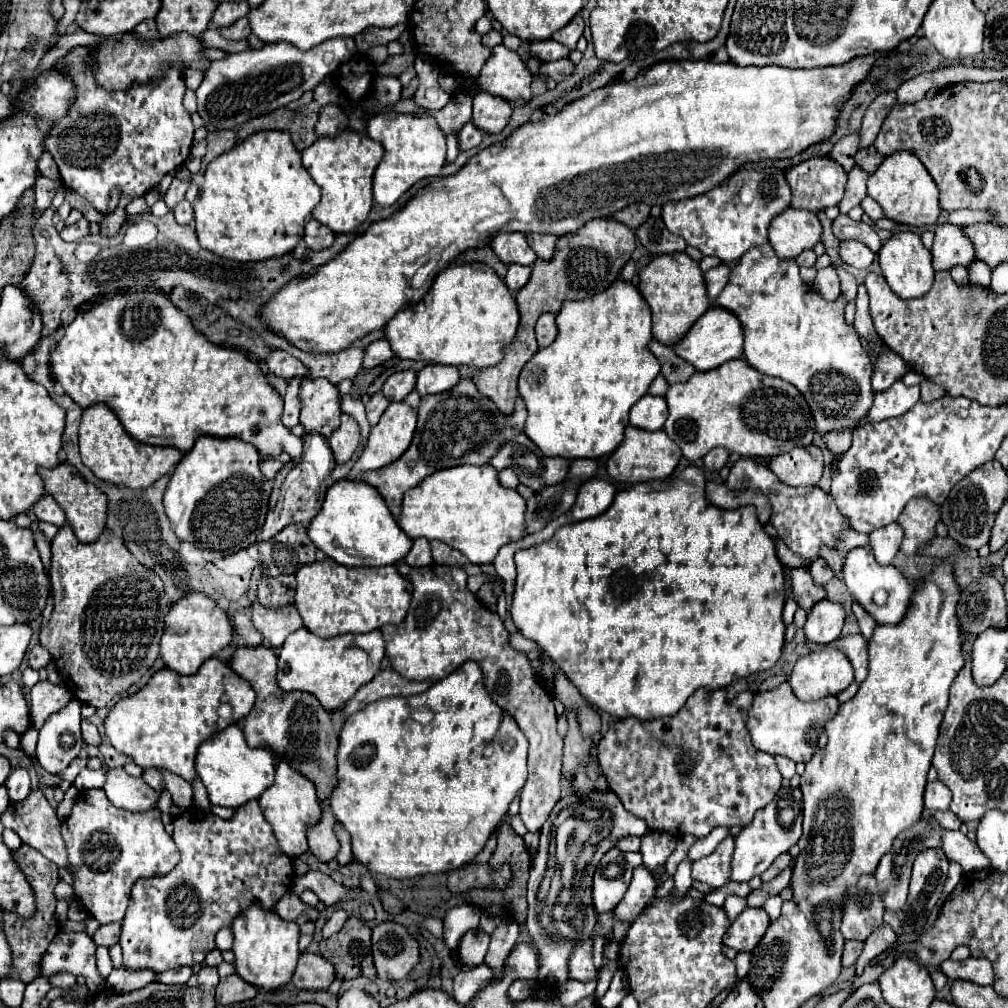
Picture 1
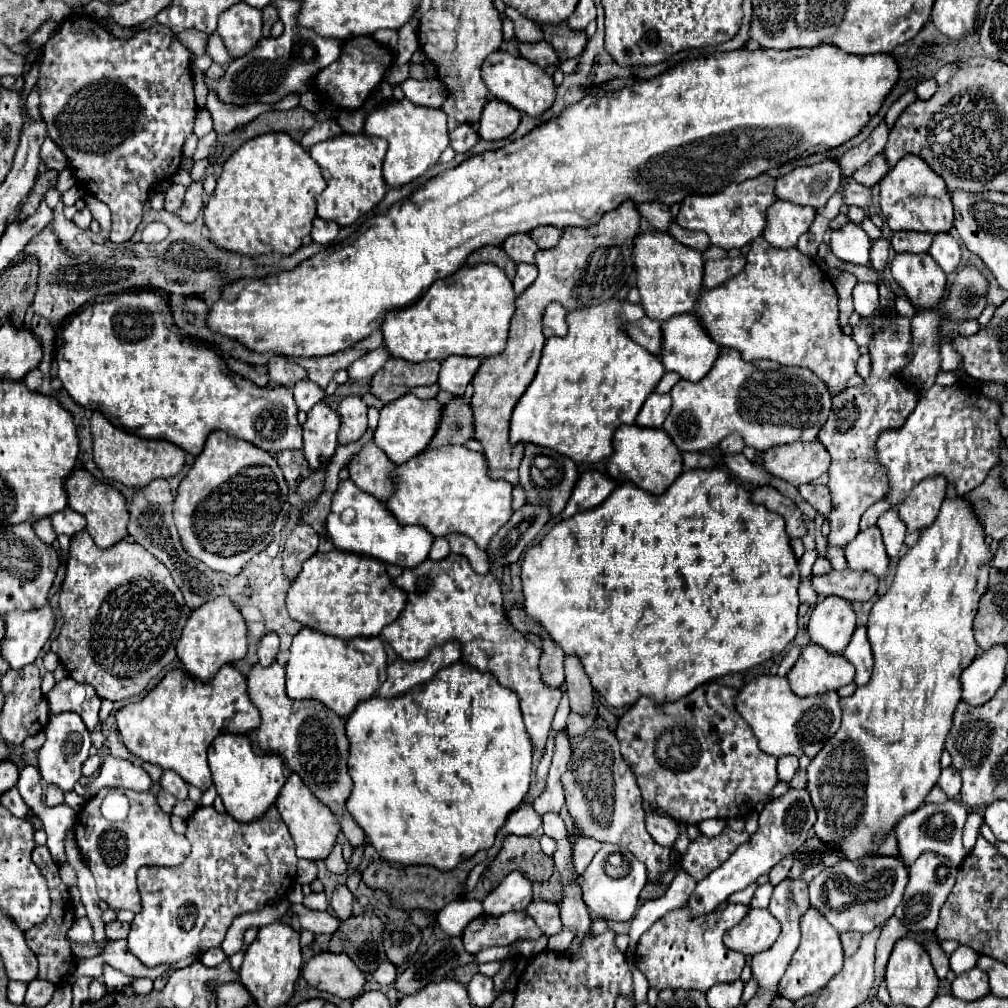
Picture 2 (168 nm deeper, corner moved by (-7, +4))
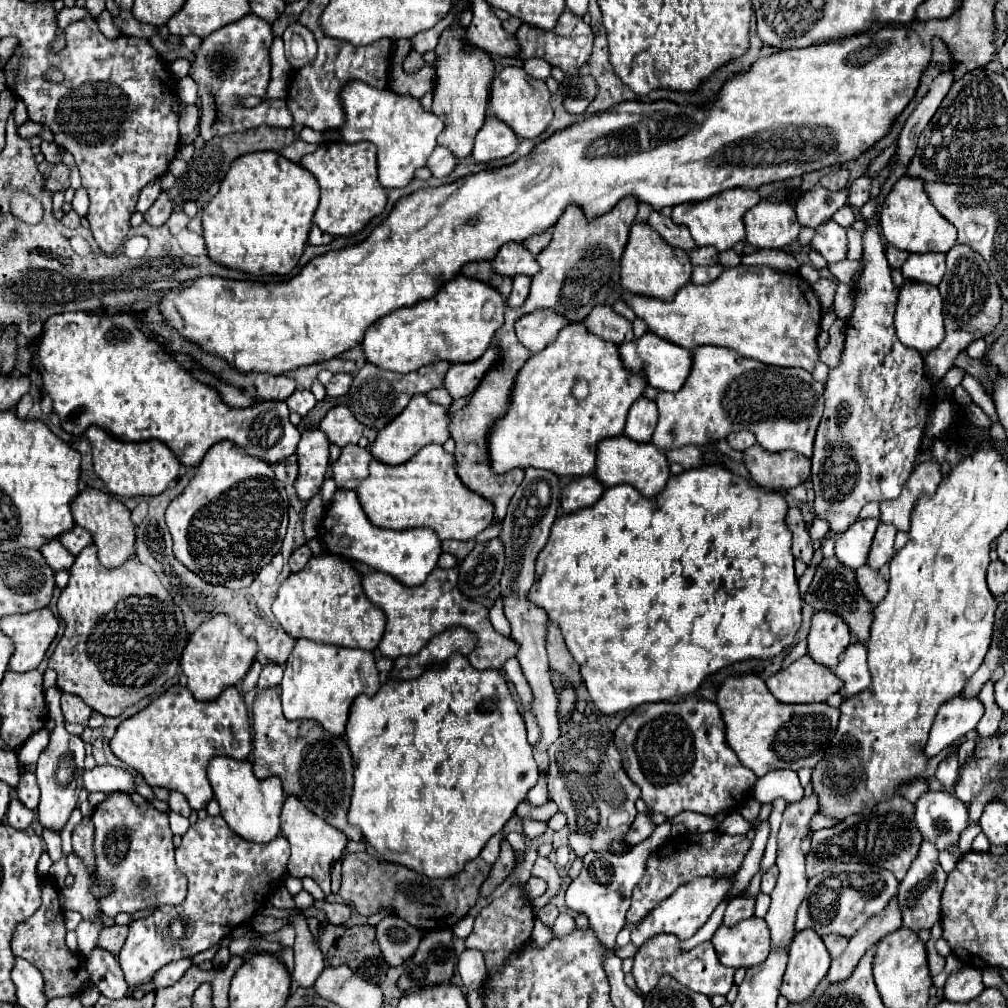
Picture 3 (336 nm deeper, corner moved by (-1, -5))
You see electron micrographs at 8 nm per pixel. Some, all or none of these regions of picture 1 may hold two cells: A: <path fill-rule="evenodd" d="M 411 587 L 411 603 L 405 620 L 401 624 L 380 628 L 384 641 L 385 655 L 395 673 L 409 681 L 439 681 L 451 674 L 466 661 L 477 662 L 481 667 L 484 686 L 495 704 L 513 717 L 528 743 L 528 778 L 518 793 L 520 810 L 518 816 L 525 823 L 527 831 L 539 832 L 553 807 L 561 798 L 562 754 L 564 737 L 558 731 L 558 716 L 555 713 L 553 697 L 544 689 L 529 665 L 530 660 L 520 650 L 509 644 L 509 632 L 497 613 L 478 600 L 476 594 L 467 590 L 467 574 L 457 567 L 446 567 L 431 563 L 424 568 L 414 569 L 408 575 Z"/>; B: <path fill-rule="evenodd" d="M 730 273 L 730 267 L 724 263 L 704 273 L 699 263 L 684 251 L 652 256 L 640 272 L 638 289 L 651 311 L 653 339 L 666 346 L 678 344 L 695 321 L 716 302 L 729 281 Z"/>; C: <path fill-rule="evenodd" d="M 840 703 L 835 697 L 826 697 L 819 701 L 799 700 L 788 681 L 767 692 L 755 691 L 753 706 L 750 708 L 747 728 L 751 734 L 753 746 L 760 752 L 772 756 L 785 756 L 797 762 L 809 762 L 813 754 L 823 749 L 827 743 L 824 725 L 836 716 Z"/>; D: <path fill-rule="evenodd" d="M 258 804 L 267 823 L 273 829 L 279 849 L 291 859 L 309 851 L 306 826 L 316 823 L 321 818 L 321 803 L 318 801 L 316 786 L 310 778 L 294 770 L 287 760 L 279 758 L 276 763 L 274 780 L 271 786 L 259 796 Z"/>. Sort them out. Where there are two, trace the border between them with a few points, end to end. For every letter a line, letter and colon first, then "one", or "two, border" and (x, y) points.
A: one
B: two, border (704, 273), (707, 297), (713, 303)
C: one
D: one

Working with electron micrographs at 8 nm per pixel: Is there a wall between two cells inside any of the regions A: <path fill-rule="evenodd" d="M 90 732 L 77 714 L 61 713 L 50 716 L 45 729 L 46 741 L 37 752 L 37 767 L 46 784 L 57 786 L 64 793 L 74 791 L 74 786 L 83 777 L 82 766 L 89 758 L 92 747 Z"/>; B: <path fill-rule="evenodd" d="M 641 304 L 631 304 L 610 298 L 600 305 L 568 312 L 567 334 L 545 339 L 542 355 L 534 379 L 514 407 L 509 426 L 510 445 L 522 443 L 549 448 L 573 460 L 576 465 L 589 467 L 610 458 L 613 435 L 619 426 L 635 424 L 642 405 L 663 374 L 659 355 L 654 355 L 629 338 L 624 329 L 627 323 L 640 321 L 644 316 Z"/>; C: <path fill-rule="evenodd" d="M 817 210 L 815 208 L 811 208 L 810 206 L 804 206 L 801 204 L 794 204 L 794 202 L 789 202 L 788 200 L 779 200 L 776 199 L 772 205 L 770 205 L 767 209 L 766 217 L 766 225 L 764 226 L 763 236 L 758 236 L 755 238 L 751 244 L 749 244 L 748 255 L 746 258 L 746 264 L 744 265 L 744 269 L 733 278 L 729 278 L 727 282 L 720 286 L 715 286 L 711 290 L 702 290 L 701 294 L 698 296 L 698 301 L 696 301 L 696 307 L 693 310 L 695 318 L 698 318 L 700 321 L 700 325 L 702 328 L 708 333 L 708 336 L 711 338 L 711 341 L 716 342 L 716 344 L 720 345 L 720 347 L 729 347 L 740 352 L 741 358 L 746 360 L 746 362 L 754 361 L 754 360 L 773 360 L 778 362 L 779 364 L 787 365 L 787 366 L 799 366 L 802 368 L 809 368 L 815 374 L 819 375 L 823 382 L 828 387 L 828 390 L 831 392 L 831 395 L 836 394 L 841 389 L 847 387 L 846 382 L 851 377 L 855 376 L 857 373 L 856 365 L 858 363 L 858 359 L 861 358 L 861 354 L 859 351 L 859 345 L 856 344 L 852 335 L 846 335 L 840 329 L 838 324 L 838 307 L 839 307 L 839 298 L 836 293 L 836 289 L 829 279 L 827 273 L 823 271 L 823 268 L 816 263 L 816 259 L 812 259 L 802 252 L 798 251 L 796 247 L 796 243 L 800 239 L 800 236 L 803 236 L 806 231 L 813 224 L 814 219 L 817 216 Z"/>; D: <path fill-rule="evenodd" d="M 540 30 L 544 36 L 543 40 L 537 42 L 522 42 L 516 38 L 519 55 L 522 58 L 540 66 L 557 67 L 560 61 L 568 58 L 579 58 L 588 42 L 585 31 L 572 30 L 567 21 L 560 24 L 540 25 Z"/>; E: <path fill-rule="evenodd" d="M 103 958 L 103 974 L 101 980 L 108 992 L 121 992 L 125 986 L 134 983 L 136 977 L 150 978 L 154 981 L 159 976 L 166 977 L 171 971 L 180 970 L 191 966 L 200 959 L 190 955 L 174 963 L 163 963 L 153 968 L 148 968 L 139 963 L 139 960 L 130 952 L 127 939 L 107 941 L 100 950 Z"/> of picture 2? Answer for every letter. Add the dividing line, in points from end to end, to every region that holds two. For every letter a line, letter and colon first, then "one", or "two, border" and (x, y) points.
A: one
B: one
C: two, border (762, 237), (774, 247), (794, 247)
D: two, border (543, 40), (555, 51), (559, 61)
E: two, border (104, 964), (107, 963), (111, 967), (135, 977)

